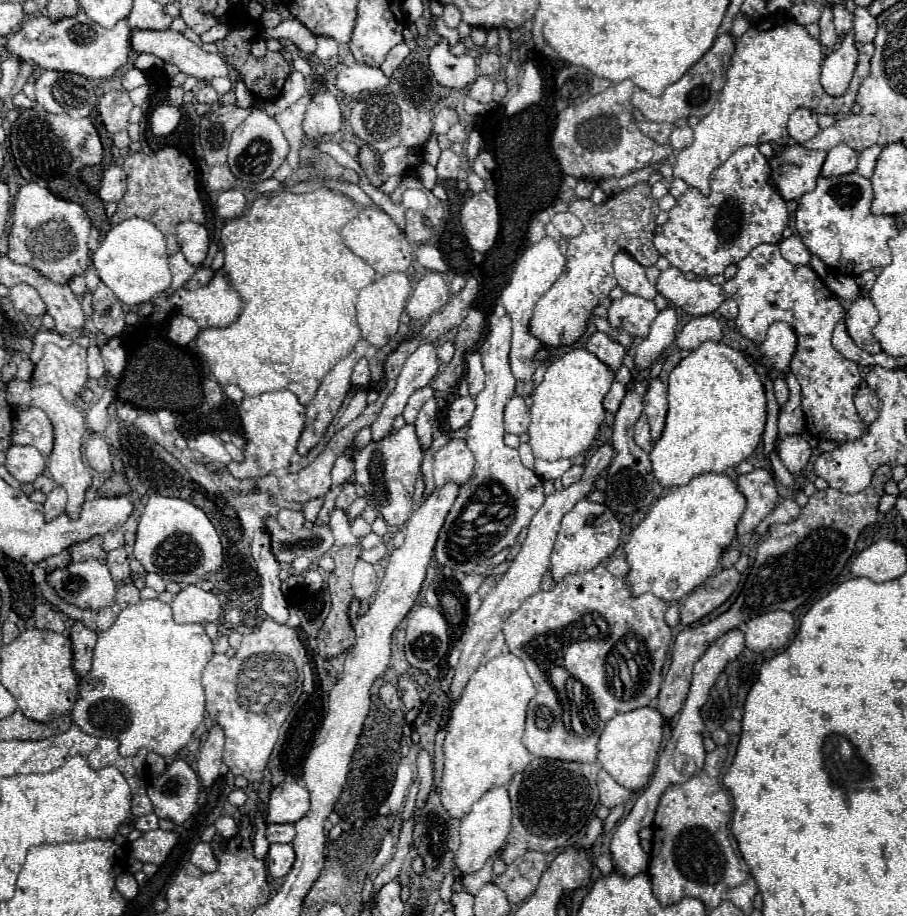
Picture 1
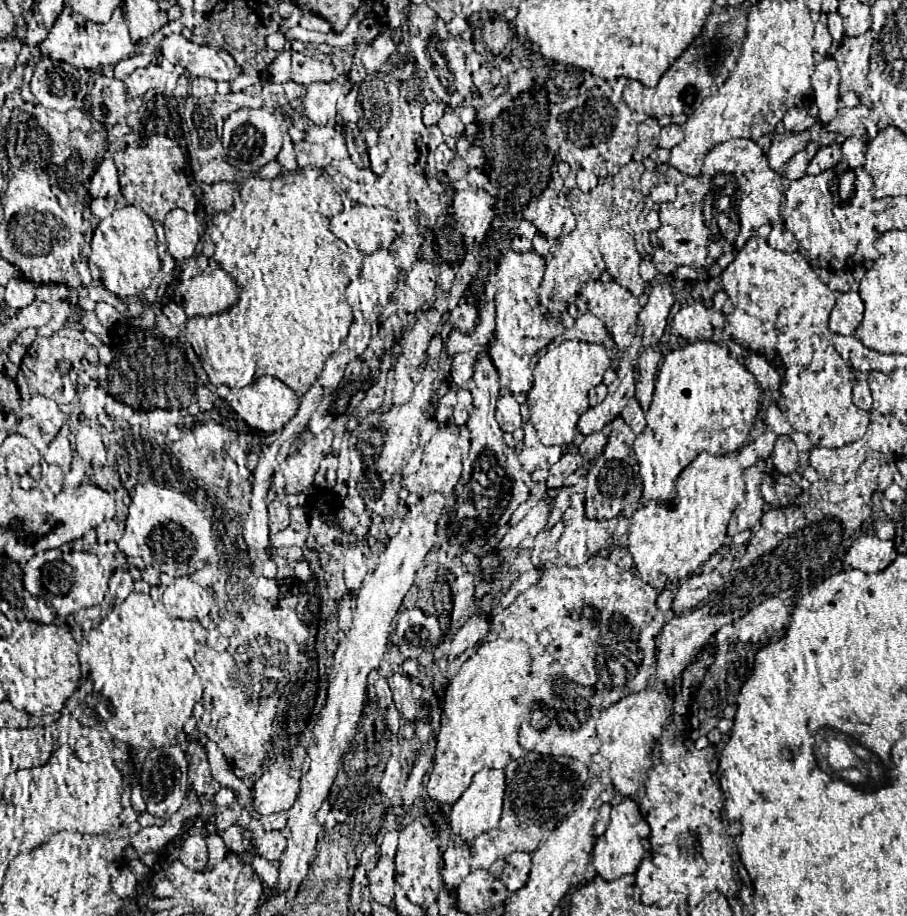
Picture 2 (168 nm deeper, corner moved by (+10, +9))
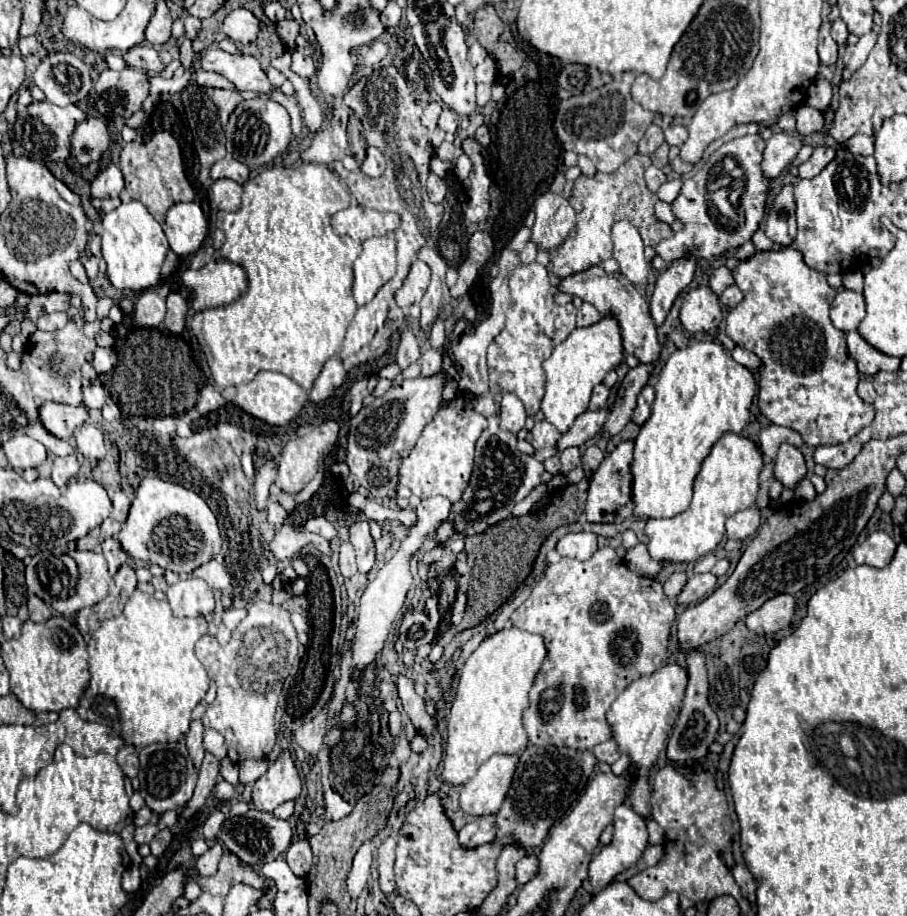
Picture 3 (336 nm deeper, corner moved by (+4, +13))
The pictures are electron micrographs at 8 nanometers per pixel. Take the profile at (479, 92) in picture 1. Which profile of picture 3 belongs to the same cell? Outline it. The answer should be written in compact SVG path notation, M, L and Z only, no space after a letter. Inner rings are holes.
M486 57L486 61L476 67L476 81L478 81L478 83L488 83L488 85L492 85L494 79L496 79L496 75L498 75L496 63L494 63L494 59L490 59L490 57Z

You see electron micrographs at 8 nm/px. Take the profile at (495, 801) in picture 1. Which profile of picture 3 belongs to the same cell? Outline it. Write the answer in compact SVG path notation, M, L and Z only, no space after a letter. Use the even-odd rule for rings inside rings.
M492 755L476 775L462 785L460 807L470 815L498 813L510 787L518 755Z

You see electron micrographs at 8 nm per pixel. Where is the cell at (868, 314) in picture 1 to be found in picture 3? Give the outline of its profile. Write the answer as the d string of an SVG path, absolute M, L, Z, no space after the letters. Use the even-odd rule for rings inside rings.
M838 291L836 299L830 305L830 319L836 329L854 331L858 323L864 319L864 297L856 291Z

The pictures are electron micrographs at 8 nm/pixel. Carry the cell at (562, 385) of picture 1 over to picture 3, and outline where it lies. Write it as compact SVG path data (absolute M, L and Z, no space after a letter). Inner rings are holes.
M604 315L598 323L588 327L576 327L568 335L568 339L562 341L544 361L546 395L542 399L542 411L546 415L546 421L550 421L560 433L566 433L574 419L588 409L594 385L602 383L604 375L616 369L622 357L622 329L612 315Z

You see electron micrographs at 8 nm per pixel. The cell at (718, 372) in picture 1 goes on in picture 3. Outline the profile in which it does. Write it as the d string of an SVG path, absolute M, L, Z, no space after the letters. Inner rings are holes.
M698 341L686 349L678 349L670 355L670 359L666 361L666 365L662 367L660 375L658 375L658 383L654 385L656 389L656 399L652 403L652 415L650 419L640 427L640 433L638 437L634 439L634 461L632 461L632 499L634 499L634 517L636 519L650 519L650 517L674 517L682 511L686 511L690 507L690 501L692 501L692 483L702 467L702 461L708 457L712 445L726 433L726 431L732 431L732 433L742 433L742 429L748 425L748 417L750 417L750 405L752 405L752 399L756 395L756 379L752 375L752 371L748 371L746 367L738 365L728 353L726 349L722 347L722 343L714 343L714 341Z

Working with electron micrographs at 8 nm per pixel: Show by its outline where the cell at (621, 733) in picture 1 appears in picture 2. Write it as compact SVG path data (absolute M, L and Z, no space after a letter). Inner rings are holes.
M652 689L626 695L624 699L618 699L616 703L610 703L600 711L596 721L596 733L602 743L600 753L610 761L610 779L614 789L624 797L632 797L634 791L646 779L650 767L648 753L652 747L652 735L660 735L664 723L666 723L664 697Z

